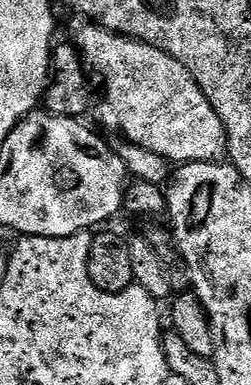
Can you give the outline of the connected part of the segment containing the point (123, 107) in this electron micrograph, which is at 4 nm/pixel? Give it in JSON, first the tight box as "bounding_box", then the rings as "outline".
{"bounding_box":[73,24,227,164],"outline":[[[98,24],[83,25],[87,26],[76,32],[73,45],[79,51],[84,67],[103,81],[103,95],[99,98],[95,118],[105,129],[112,130],[115,134],[123,133],[119,135],[126,141],[166,158],[172,164],[219,162],[227,158],[227,133],[221,116],[217,116],[205,92],[180,62],[149,44],[137,41],[136,38],[115,34]]]}

